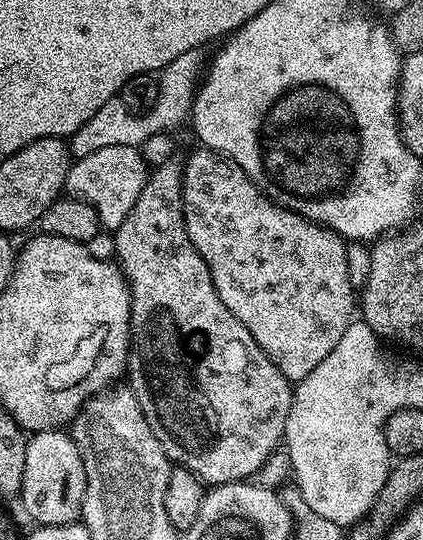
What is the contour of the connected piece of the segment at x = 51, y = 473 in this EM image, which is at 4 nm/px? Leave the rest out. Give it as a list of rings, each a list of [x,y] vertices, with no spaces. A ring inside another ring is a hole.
[[[64,430],[51,432],[34,432],[28,436],[26,446],[26,470],[22,470],[22,486],[18,500],[24,503],[24,508],[41,524],[75,524],[81,519],[80,511],[86,494],[86,470],[84,459],[71,435]]]

